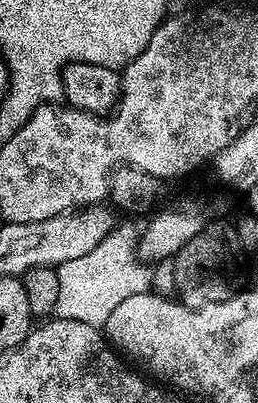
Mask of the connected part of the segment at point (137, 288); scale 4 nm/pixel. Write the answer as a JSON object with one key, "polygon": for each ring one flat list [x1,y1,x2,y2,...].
{"polygon":[[125,224,114,227,112,232,95,246,95,250,83,254,80,258,71,258,57,268,59,274,59,302,56,315,63,320,87,322,104,326,111,318,115,306,131,298,131,294,143,294,154,287,150,265,142,260,138,250,138,229]]}

